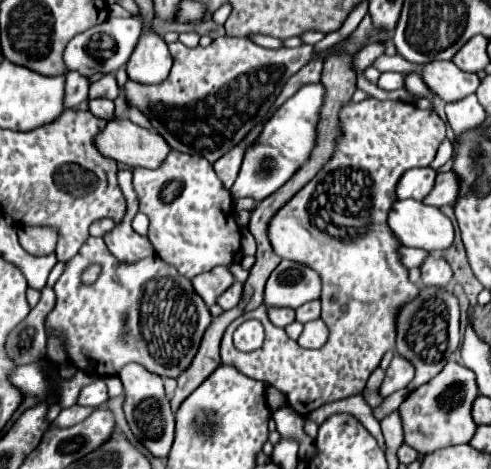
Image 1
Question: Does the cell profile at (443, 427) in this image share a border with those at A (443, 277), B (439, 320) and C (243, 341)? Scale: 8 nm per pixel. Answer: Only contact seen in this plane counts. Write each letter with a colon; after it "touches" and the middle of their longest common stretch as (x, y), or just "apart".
A: apart
B: touches (432, 378)
C: apart

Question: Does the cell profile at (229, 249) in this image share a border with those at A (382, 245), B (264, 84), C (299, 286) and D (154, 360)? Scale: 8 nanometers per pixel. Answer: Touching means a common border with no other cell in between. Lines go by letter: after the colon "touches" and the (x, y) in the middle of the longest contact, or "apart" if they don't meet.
A: apart
B: touches (193, 154)
C: apart
D: touches (172, 265)

